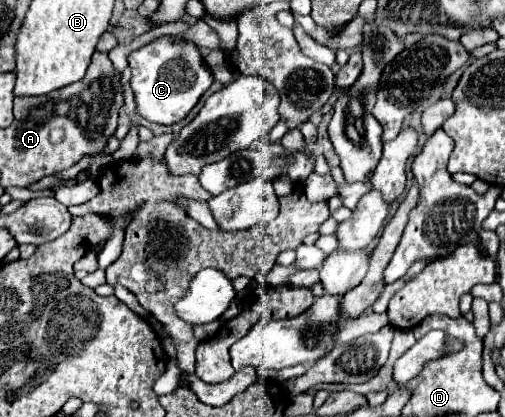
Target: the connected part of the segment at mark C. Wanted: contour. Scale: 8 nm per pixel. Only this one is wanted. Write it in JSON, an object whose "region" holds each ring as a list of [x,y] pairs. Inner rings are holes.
{"region":[[[162,35],[132,51],[128,55],[128,63],[132,69],[130,85],[136,95],[136,111],[152,123],[172,125],[182,121],[214,81],[200,49],[194,43],[174,35]]]}

